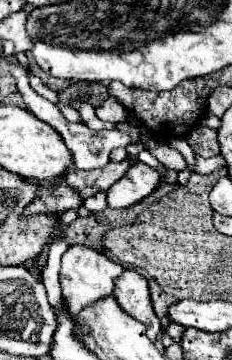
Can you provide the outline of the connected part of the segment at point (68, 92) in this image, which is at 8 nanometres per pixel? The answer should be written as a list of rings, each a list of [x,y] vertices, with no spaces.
[[[74,82],[72,86],[58,90],[58,100],[66,106],[72,106],[74,102],[88,102],[94,108],[100,108],[108,96],[106,86],[100,82]]]

